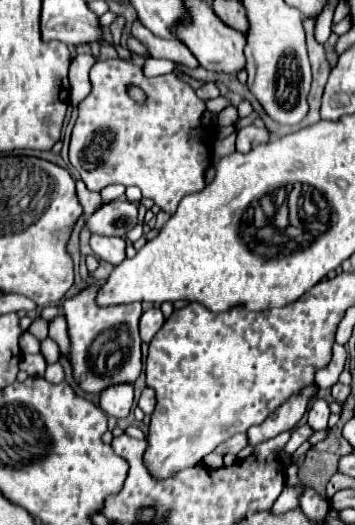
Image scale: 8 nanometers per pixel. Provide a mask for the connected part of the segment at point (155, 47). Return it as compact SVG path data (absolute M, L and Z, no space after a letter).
M141 21L133 23L133 35L149 47L149 53L155 59L169 59L169 61L175 61L175 63L181 63L187 67L199 67L197 59L189 53L189 49L183 43L171 41L171 39L161 39L161 37L153 35Z

